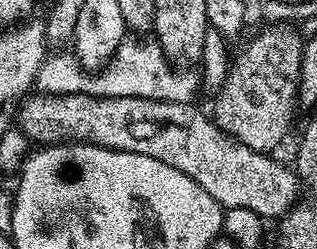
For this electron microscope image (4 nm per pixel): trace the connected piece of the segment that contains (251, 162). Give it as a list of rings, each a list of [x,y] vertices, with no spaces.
[[[31,92],[22,98],[16,109],[16,125],[34,143],[85,143],[99,145],[105,149],[128,151],[136,155],[148,155],[160,163],[168,163],[168,167],[176,167],[176,171],[184,171],[223,210],[243,208],[254,211],[263,219],[279,219],[295,205],[299,204],[298,187],[300,180],[297,172],[289,164],[281,165],[273,161],[270,153],[258,153],[244,143],[229,137],[217,121],[206,117],[197,109],[197,104],[184,102],[157,101],[144,98],[110,98],[93,97],[88,94],[46,94]]]

